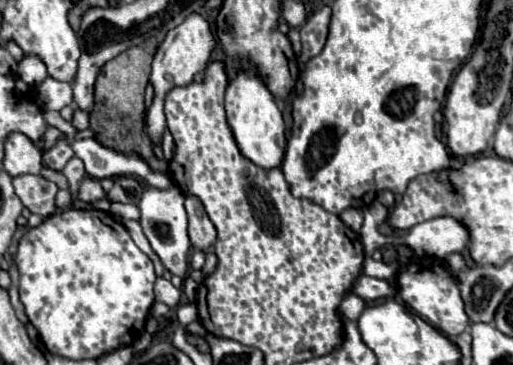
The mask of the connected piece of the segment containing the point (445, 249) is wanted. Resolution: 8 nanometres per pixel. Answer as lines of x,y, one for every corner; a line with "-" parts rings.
441,216
413,226
407,234
399,236
397,242
409,246
419,258
433,256
443,260
453,252
461,252
467,244
469,232
455,218

